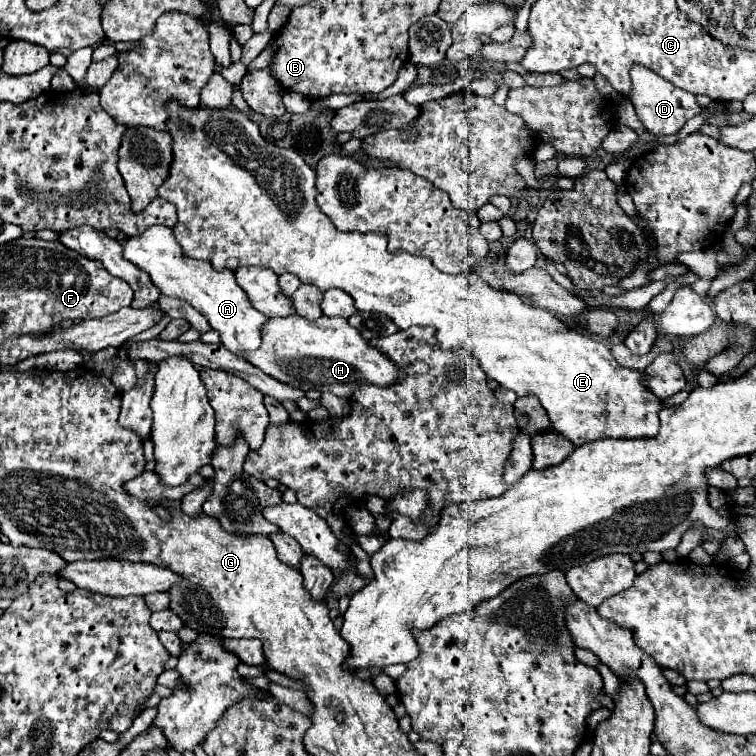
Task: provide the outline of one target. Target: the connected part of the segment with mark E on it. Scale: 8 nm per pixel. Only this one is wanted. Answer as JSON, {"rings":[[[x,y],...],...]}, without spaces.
{"rings":[[[201,105],[197,109],[183,109],[179,121],[187,123],[191,129],[185,131],[175,121],[165,121],[159,127],[173,137],[173,161],[169,177],[159,187],[159,197],[177,207],[179,221],[173,227],[173,235],[185,255],[207,259],[217,269],[235,271],[237,267],[259,265],[273,269],[277,275],[293,273],[301,283],[311,283],[321,291],[341,289],[353,297],[359,311],[385,313],[399,329],[433,325],[443,349],[465,345],[479,359],[489,379],[515,391],[517,397],[535,395],[557,433],[567,437],[573,445],[605,437],[647,439],[657,435],[661,401],[653,401],[653,393],[643,385],[645,373],[621,367],[603,343],[575,329],[567,329],[553,313],[523,303],[519,295],[491,289],[475,273],[441,273],[425,257],[409,253],[391,255],[385,235],[339,231],[315,203],[315,171],[295,151],[265,141],[257,123],[251,121],[247,113],[229,107],[211,109]]]}

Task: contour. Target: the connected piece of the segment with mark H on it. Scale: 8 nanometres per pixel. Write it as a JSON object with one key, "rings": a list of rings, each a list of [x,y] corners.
{"rings":[[[289,315],[285,319],[269,319],[269,323],[261,327],[261,347],[249,351],[245,361],[285,385],[301,391],[309,391],[311,387],[317,391],[327,389],[337,397],[349,397],[357,387],[367,383],[385,387],[405,377],[405,371],[397,363],[369,347],[359,331],[343,317],[319,317],[317,321],[307,321],[299,315]]]}

